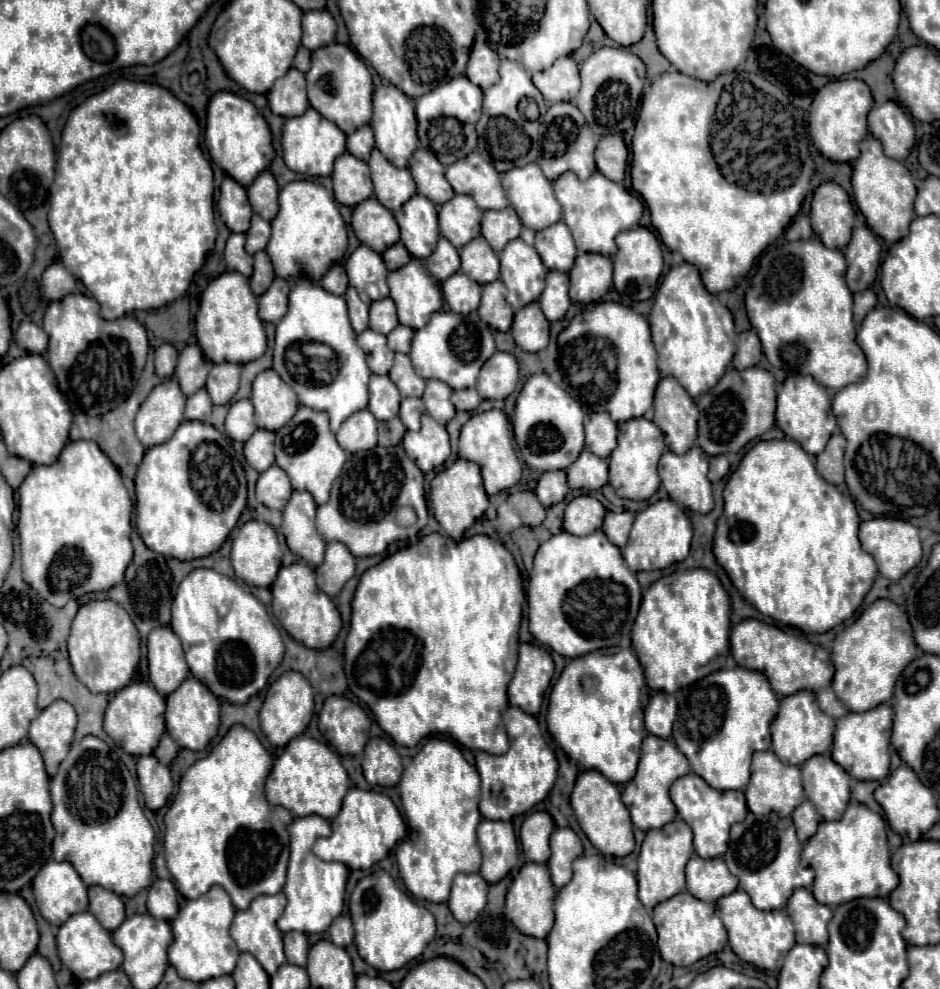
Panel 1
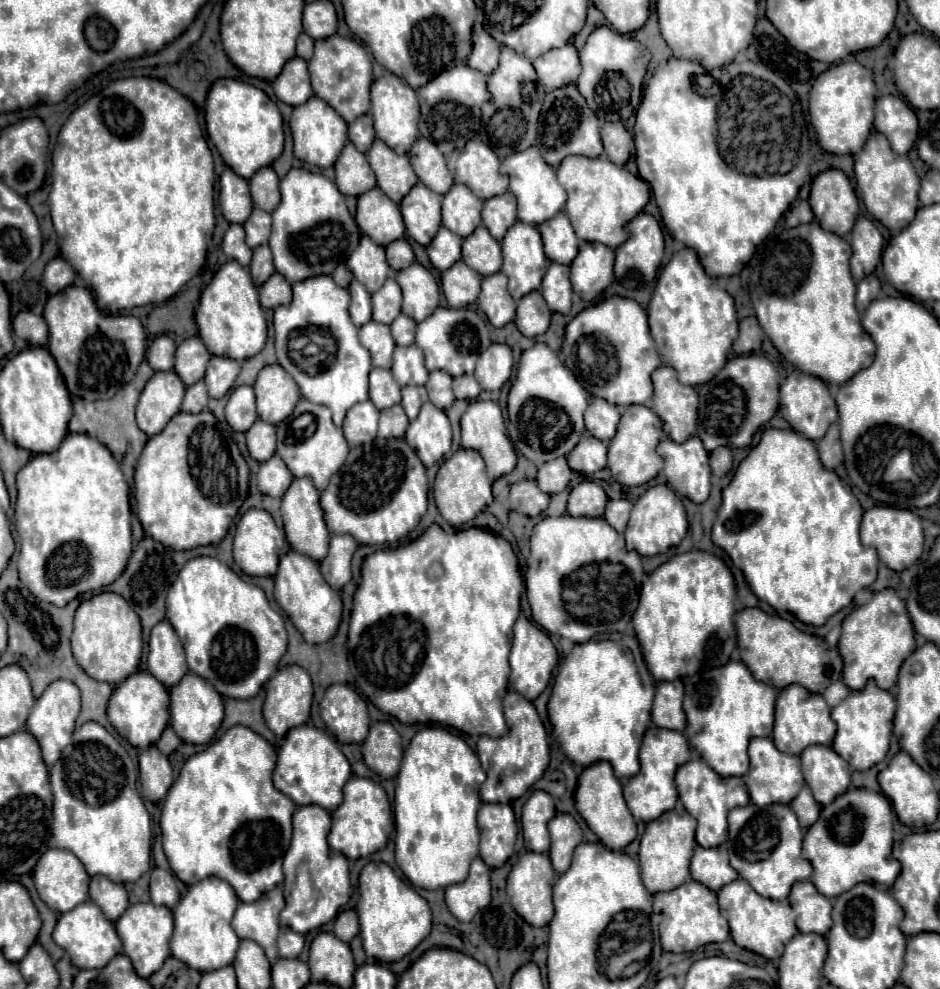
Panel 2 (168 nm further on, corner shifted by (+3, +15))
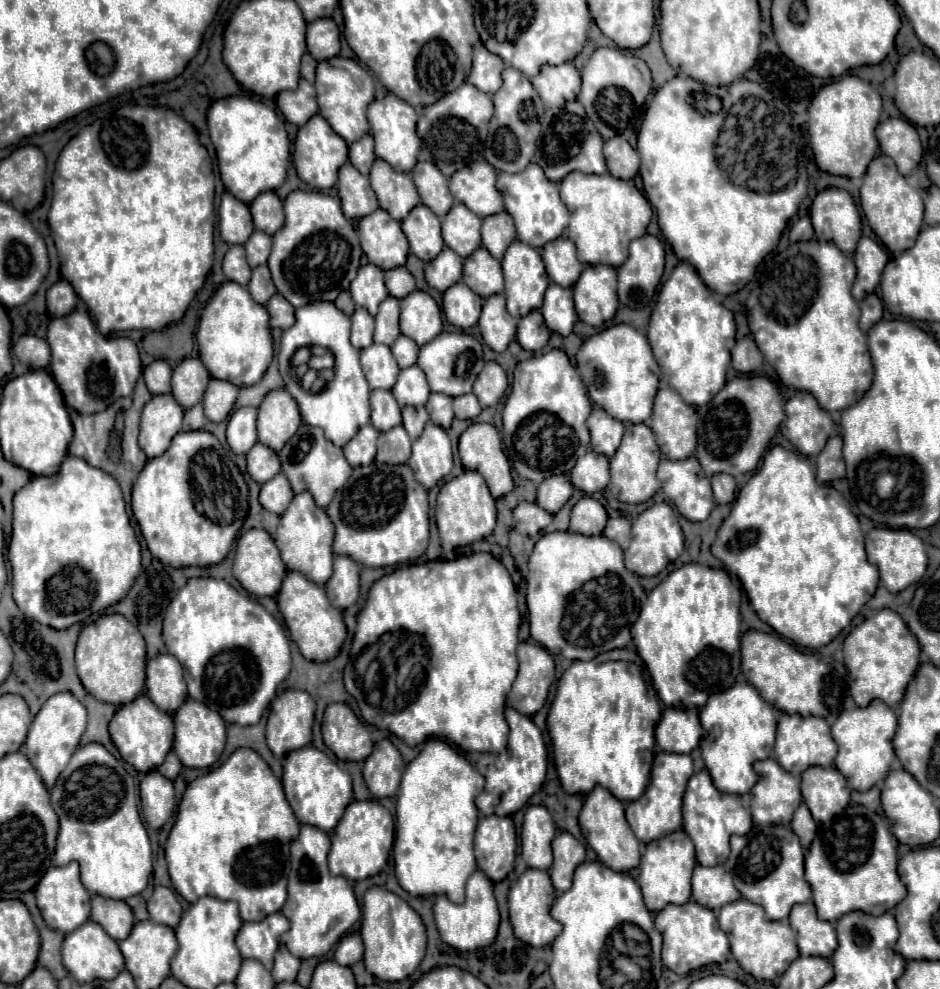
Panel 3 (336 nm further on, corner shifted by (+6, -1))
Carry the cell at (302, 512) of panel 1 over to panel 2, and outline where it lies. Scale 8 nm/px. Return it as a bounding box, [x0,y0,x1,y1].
[281,478,329,562]

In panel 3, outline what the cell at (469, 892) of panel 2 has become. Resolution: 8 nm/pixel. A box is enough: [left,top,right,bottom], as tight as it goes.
[432,870,500,952]

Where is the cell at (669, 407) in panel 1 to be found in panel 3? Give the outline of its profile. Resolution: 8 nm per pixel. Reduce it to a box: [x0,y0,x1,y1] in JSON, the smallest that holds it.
[650,386,698,460]

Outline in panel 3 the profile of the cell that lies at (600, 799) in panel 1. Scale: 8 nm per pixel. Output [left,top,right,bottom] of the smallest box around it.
[580,786,640,872]

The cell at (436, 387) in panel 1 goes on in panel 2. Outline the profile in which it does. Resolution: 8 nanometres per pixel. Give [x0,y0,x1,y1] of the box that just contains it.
[425,370,455,410]

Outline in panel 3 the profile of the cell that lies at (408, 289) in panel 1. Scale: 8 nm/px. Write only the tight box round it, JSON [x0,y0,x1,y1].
[400,290,442,346]

